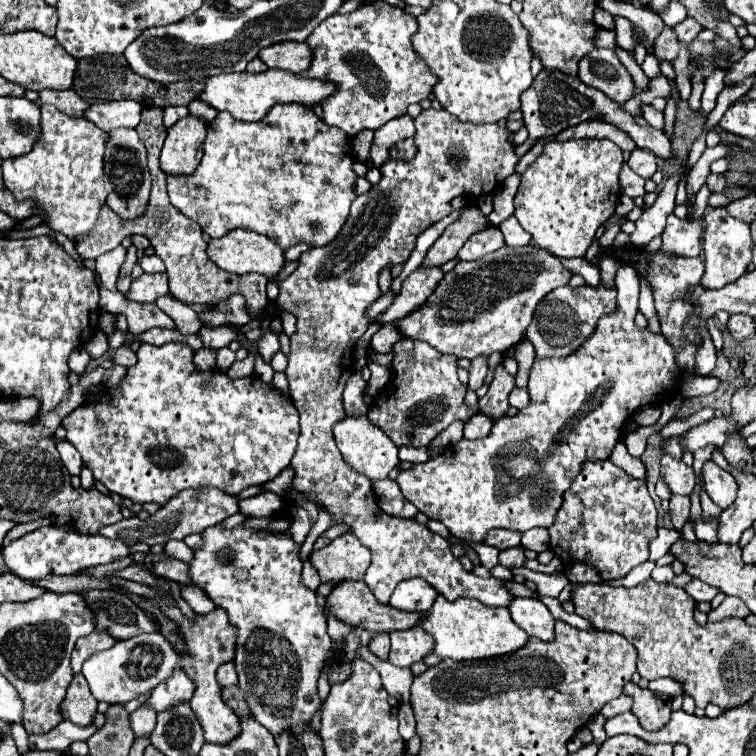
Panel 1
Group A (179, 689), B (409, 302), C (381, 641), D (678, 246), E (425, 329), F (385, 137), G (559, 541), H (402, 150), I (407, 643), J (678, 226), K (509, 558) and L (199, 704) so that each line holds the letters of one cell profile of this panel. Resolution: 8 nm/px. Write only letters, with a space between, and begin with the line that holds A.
A
B
C
D J
E
F
G
H
I
K
L

